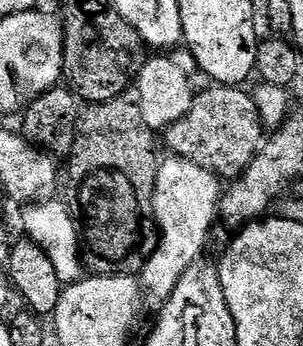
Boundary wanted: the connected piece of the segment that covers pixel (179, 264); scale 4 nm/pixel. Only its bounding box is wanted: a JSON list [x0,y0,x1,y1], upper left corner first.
[141,156,222,289]

